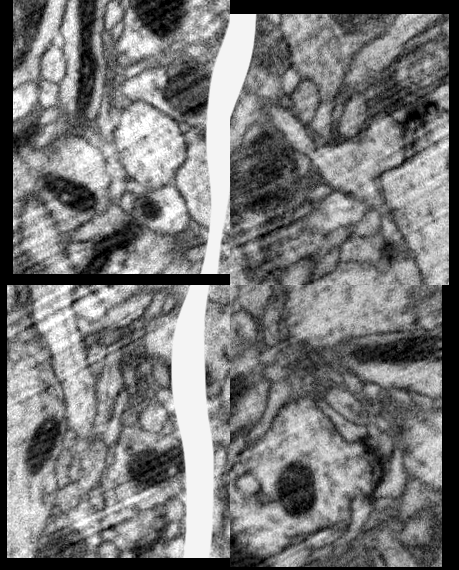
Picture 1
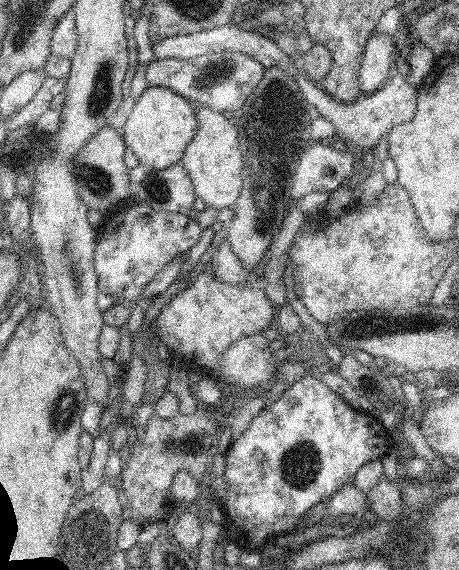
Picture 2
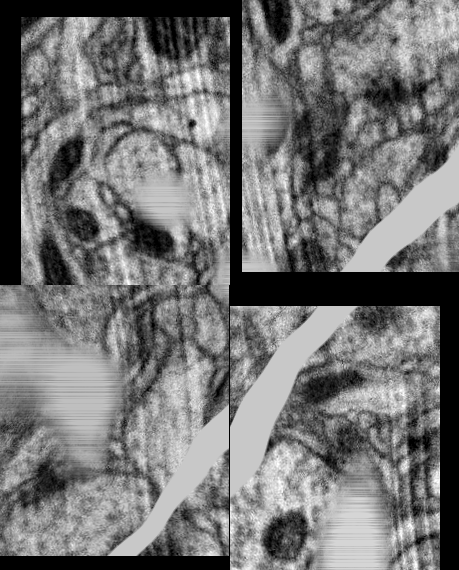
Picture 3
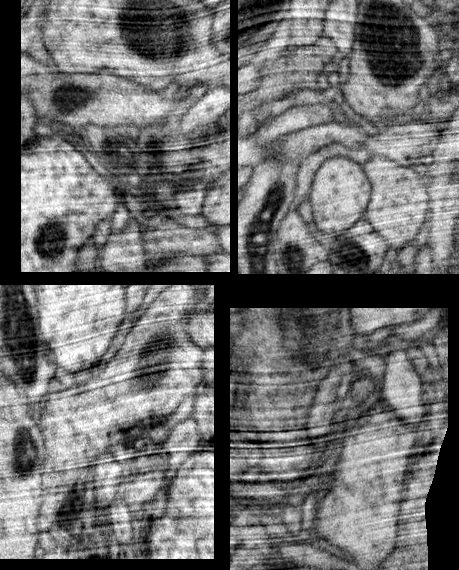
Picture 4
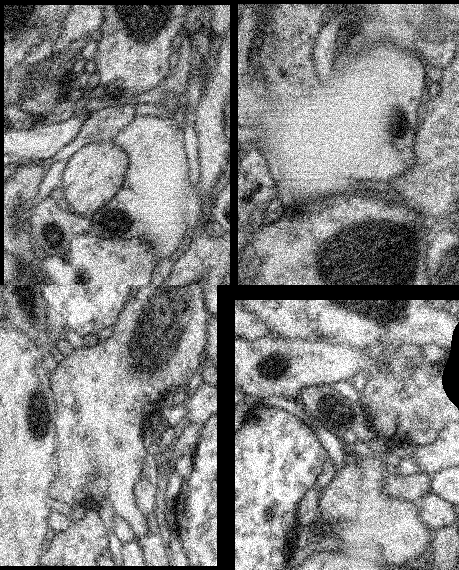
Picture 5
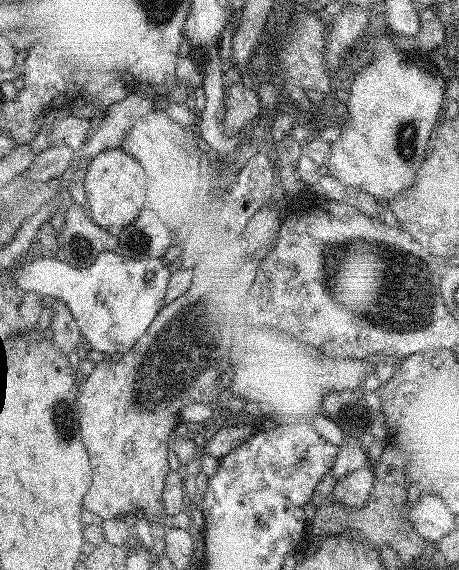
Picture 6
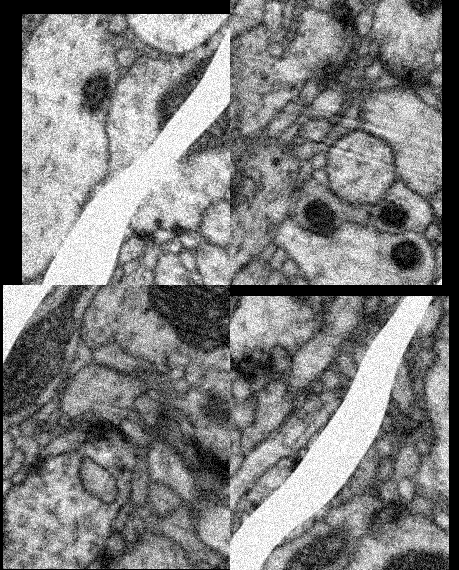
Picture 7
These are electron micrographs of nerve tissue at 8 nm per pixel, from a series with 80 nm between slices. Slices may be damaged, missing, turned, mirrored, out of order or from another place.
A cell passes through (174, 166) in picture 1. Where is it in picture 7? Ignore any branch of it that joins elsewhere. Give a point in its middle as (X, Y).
(360, 162)

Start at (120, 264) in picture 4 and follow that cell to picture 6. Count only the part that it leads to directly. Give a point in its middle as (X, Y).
(351, 491)

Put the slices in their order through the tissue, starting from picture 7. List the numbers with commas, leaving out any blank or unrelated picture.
7, 6, 5, 4, 3, 2, 1

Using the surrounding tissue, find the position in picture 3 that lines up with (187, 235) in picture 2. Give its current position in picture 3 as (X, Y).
(182, 281)

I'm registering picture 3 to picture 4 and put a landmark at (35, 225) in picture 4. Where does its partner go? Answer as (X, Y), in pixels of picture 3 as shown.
(268, 528)

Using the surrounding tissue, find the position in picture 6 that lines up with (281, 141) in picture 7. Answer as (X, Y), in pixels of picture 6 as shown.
(37, 176)

